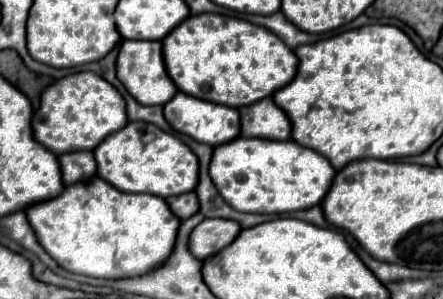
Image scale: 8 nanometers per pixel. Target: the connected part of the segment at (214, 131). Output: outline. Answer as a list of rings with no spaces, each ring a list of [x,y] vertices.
[[[177,91],[177,95],[169,103],[165,103],[163,115],[165,115],[167,123],[175,131],[185,133],[185,135],[189,135],[189,137],[193,137],[193,139],[197,139],[201,143],[207,143],[211,147],[229,143],[231,139],[235,139],[239,135],[239,129],[241,129],[241,125],[239,125],[239,111],[237,109],[219,105],[219,103],[209,103],[209,101],[185,95],[181,91]]]

